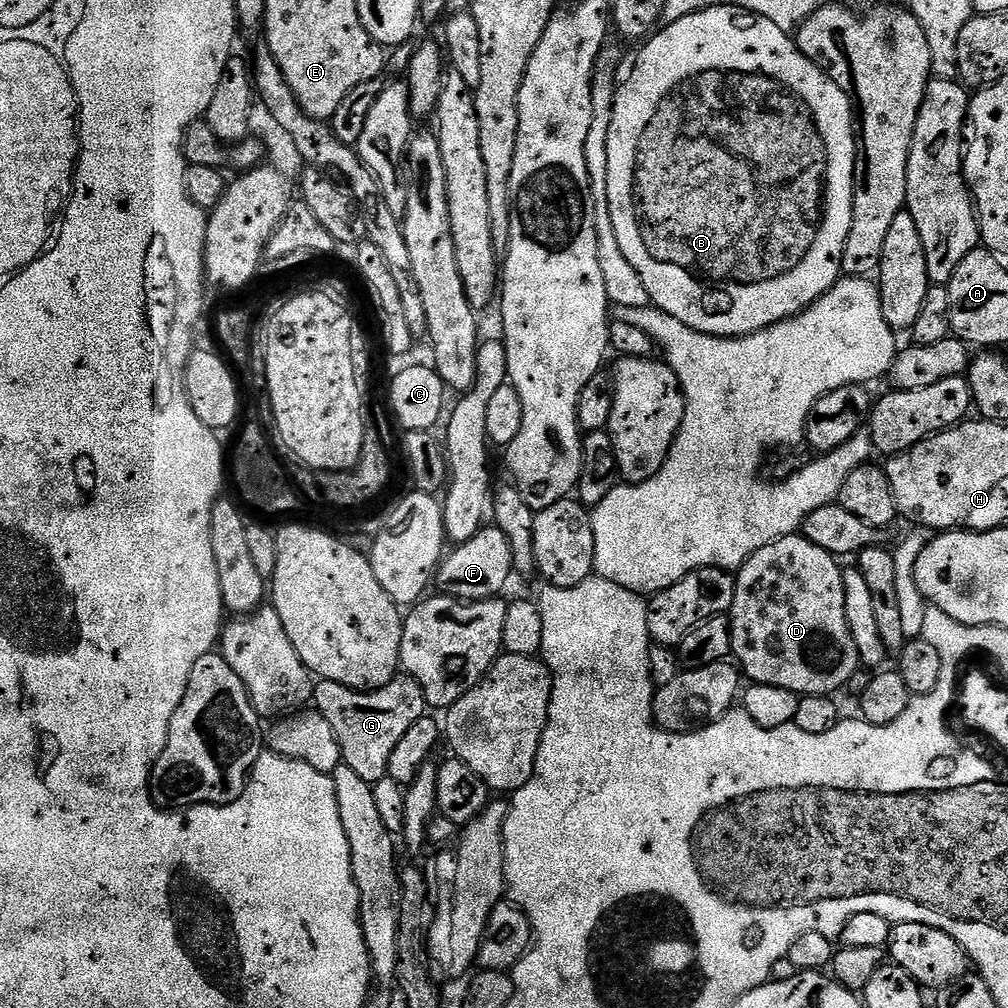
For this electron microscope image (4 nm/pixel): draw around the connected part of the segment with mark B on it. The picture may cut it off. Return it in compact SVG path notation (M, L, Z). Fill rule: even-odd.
M718 6L695 12L686 18L678 18L678 22L664 24L648 42L649 44L641 50L640 57L637 58L636 65L632 68L632 73L625 80L623 77L622 83L617 87L616 101L612 107L610 134L606 142L606 194L610 202L610 218L614 222L614 234L618 234L618 246L622 246L622 254L626 254L626 262L630 262L630 266L634 266L634 270L638 270L638 278L642 278L642 286L646 286L646 294L655 307L666 310L666 314L674 314L674 318L678 318L678 322L686 322L686 326L711 336L721 338L753 336L758 330L769 328L778 322L789 320L791 316L796 316L799 312L806 311L818 298L826 295L835 286L837 280L841 279L842 254L846 246L846 238L852 229L852 187L856 185L858 141L852 115L852 103L817 64L810 62L810 58L806 58L806 54L802 54L798 50L795 39L789 33L774 26L774 22L770 22L770 18L756 16L741 8Z

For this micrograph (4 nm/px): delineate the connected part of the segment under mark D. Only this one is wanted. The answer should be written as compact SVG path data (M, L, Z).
M803 534L778 538L778 542L770 542L770 546L762 546L753 556L735 573L736 589L734 602L730 613L732 626L732 656L738 665L739 671L748 676L752 684L781 687L794 695L801 696L832 696L836 691L847 689L850 678L861 667L860 655L854 646L854 638L850 638L850 626L846 622L846 590L844 589L844 568L837 557L832 556L822 546L814 546Z

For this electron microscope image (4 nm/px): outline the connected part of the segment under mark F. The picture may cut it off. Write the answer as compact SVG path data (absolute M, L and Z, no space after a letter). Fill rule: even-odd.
M485 526L478 534L474 534L474 538L465 544L455 545L441 559L434 584L440 587L437 589L443 595L453 596L456 600L490 600L501 595L500 591L507 586L511 576L514 576L514 569L506 534L502 534L502 530L495 526Z

